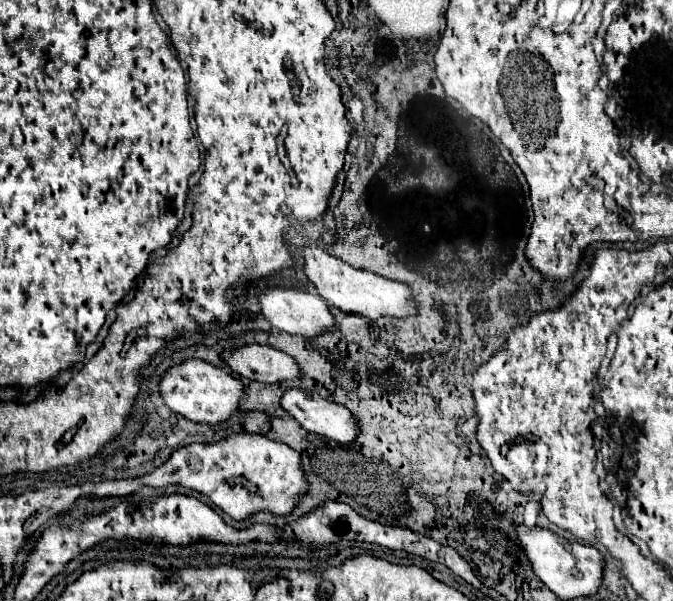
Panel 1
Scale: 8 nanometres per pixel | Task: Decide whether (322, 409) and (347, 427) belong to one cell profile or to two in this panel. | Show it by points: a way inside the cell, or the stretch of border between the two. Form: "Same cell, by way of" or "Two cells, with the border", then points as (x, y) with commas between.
Same cell, by way of (335, 421)

